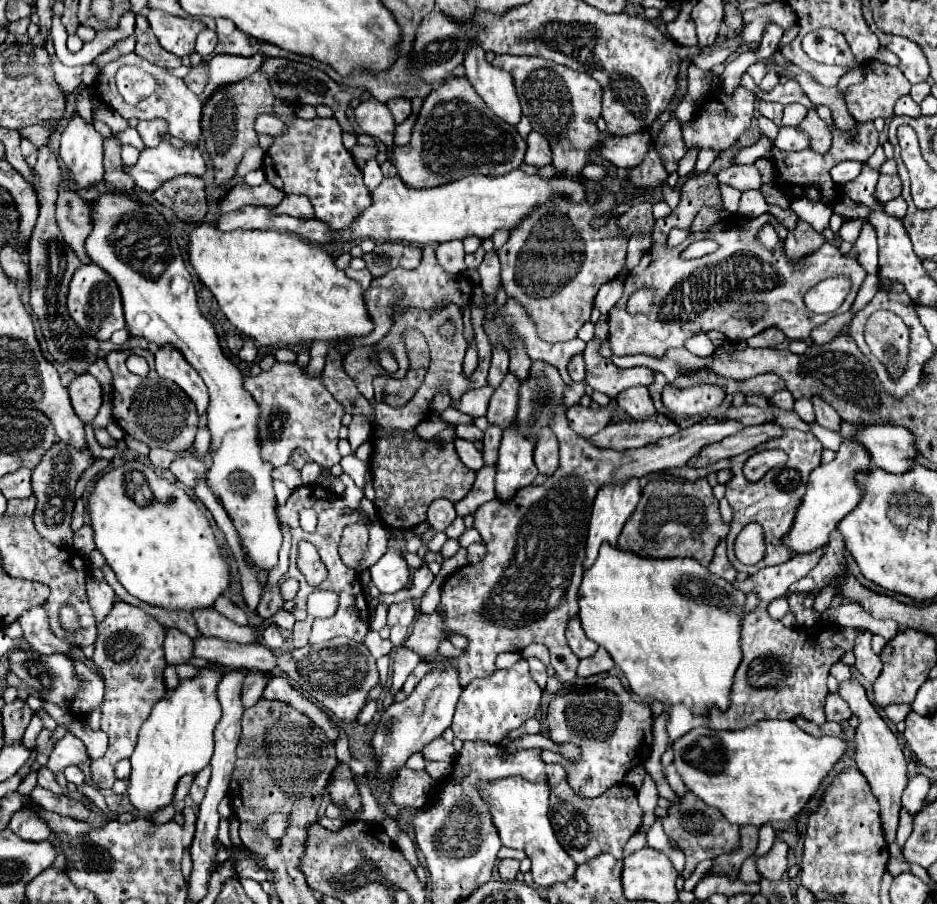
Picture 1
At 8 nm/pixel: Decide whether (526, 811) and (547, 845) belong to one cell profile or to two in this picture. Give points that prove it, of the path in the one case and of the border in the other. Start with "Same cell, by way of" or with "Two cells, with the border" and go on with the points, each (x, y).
Same cell, by way of (539, 828)

